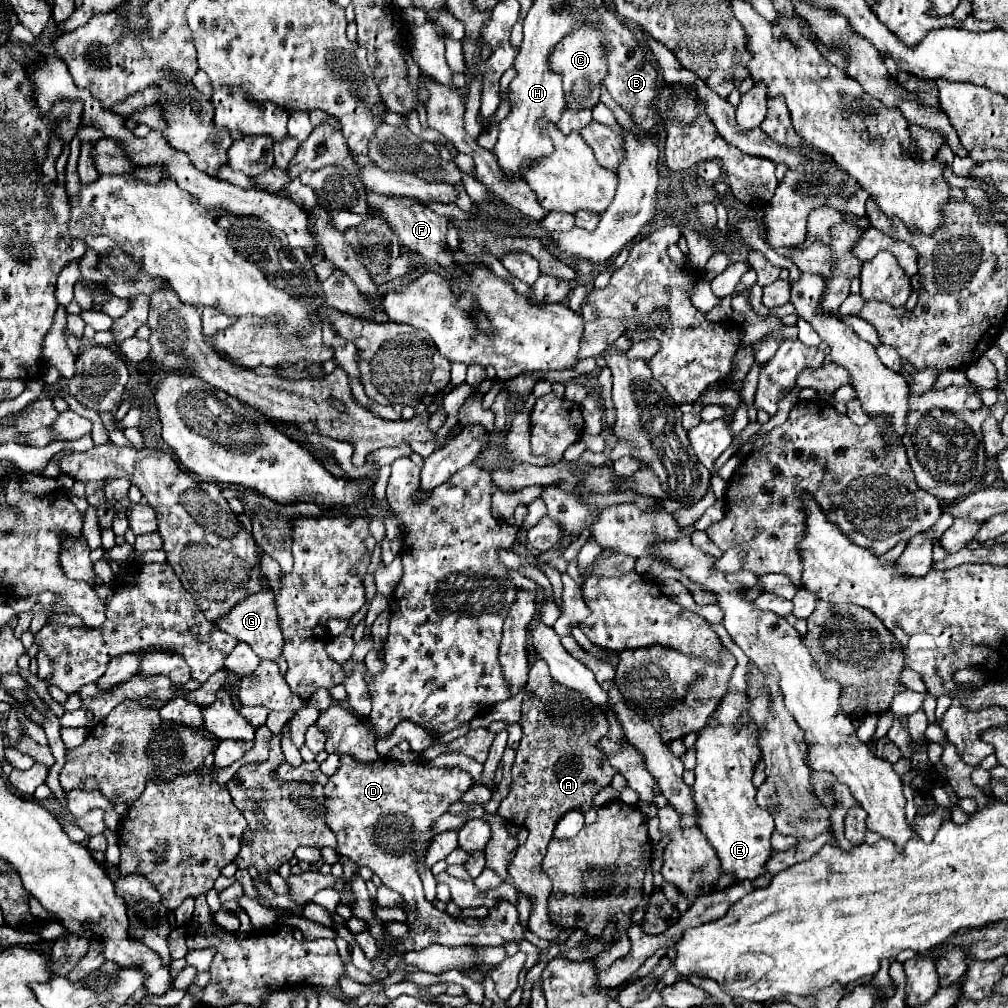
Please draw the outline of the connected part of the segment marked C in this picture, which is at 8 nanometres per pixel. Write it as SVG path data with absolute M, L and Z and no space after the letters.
M583 24L581 28L575 28L571 34L567 34L551 54L551 68L563 76L563 90L567 106L571 108L593 108L599 102L599 90L603 84L603 78L607 74L607 60L603 58L603 42L605 32L595 28L595 24Z

